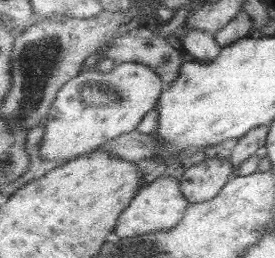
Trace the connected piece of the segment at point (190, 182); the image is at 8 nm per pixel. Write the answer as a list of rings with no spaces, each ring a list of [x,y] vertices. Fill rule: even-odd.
[[[213,155],[193,165],[180,179],[187,199],[193,203],[216,200],[235,176],[232,161],[217,159]]]

